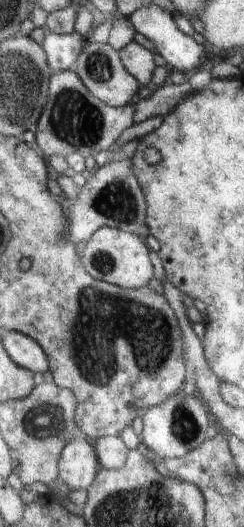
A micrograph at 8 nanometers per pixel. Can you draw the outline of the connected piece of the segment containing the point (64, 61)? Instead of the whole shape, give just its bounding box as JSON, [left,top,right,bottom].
[41,31,87,73]

